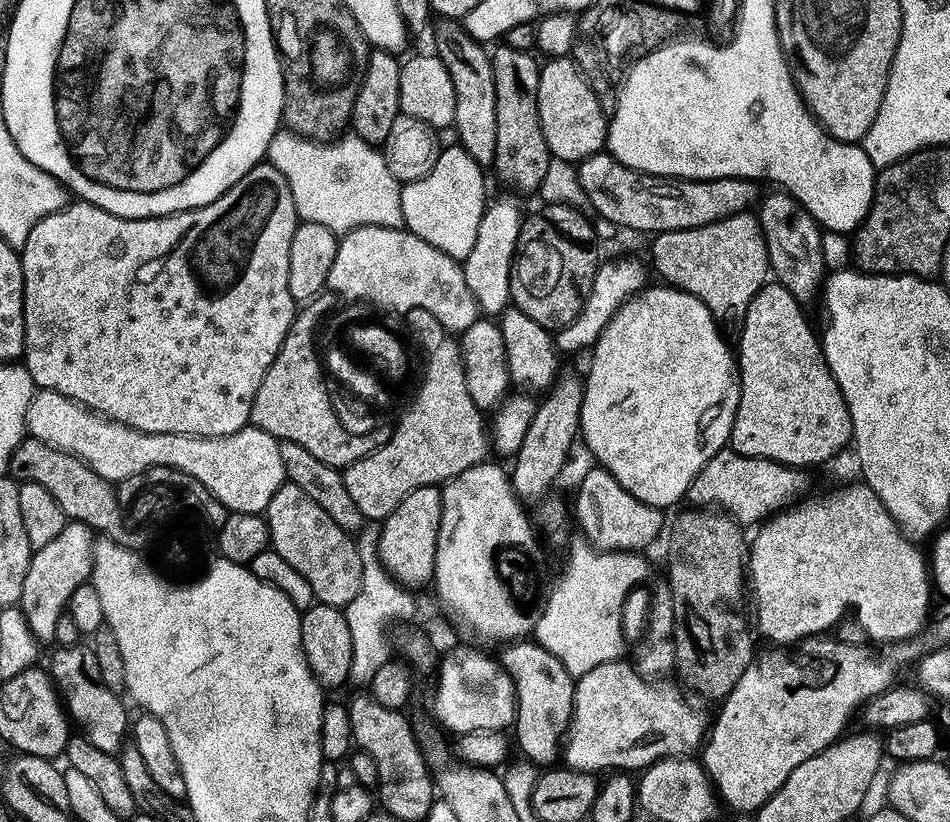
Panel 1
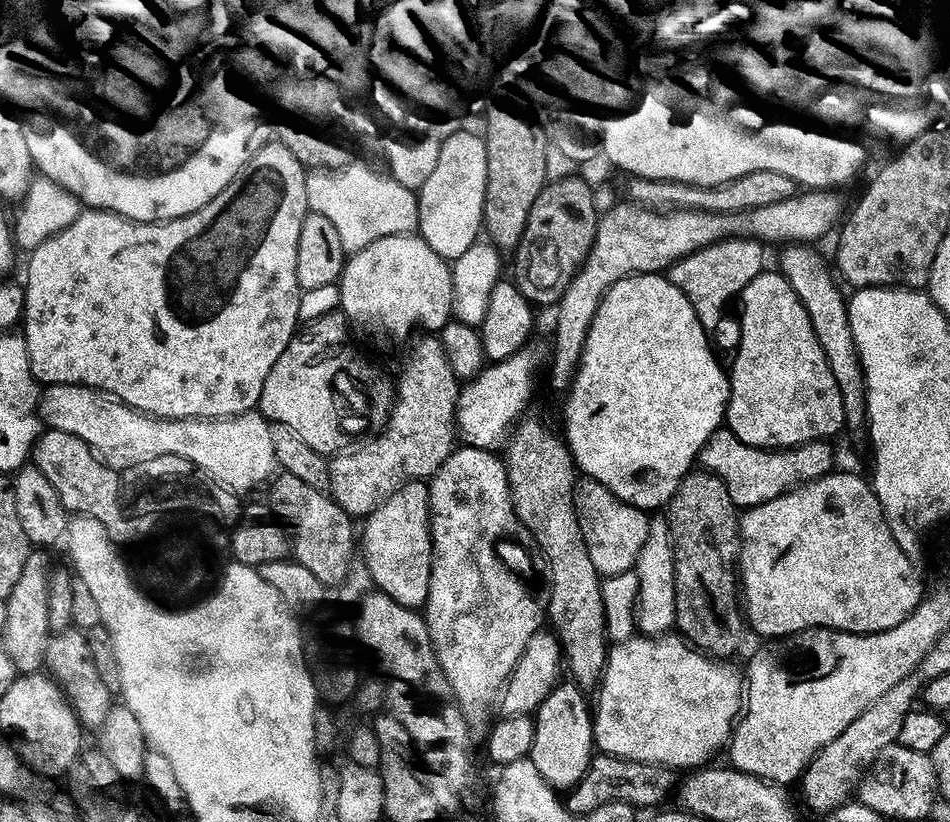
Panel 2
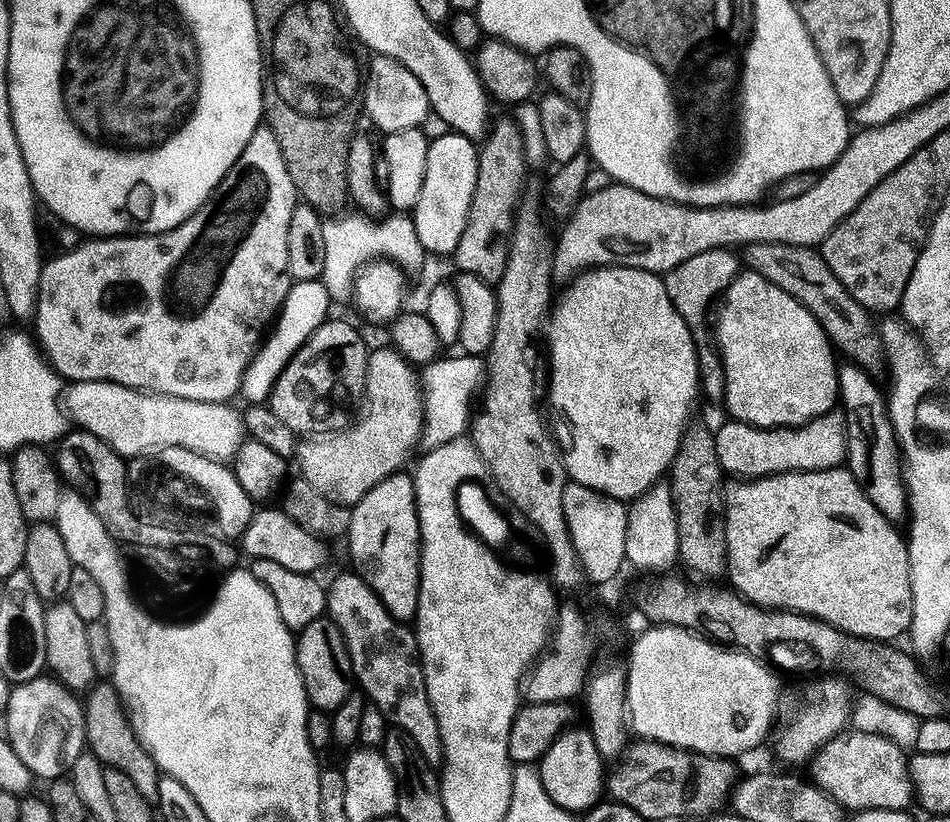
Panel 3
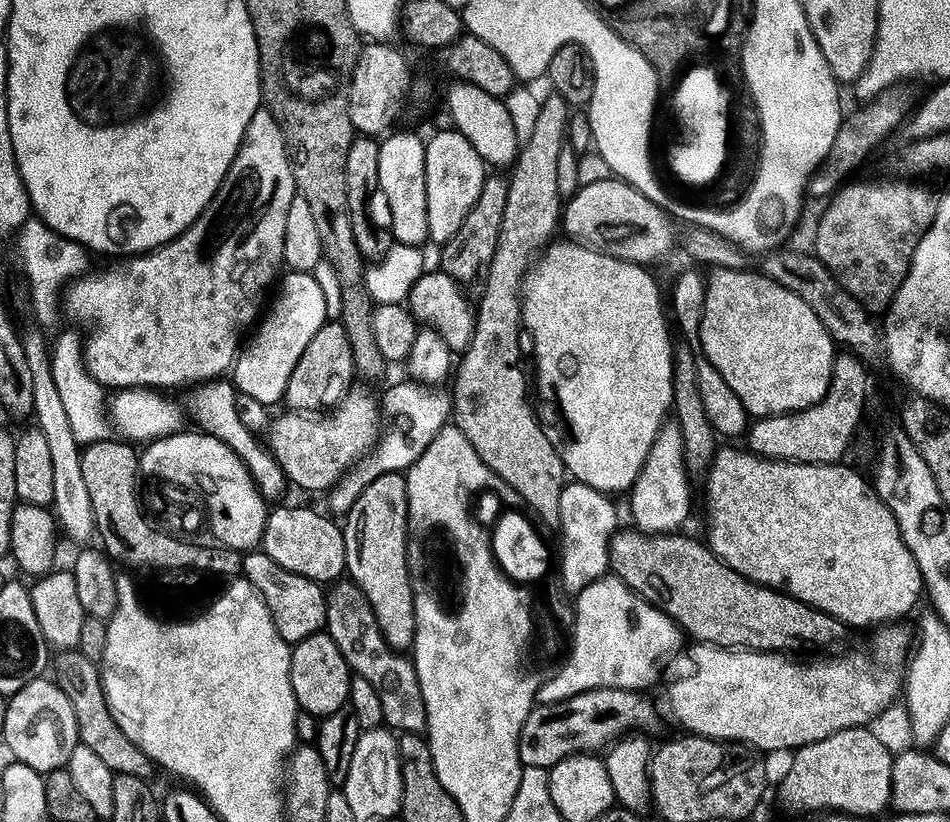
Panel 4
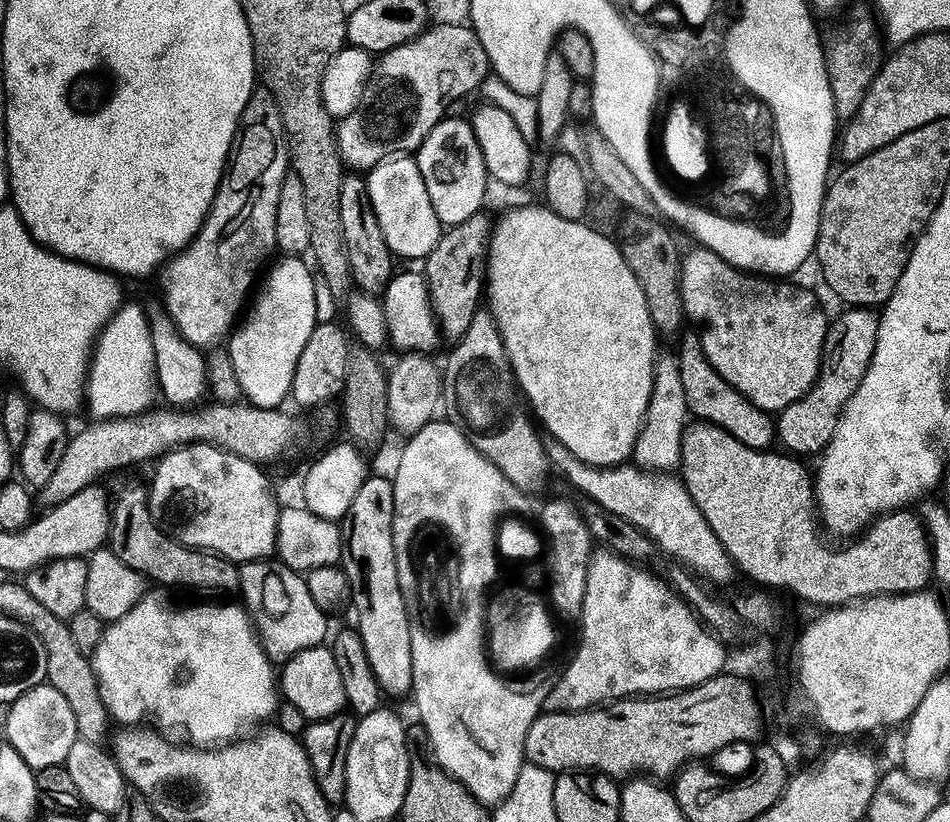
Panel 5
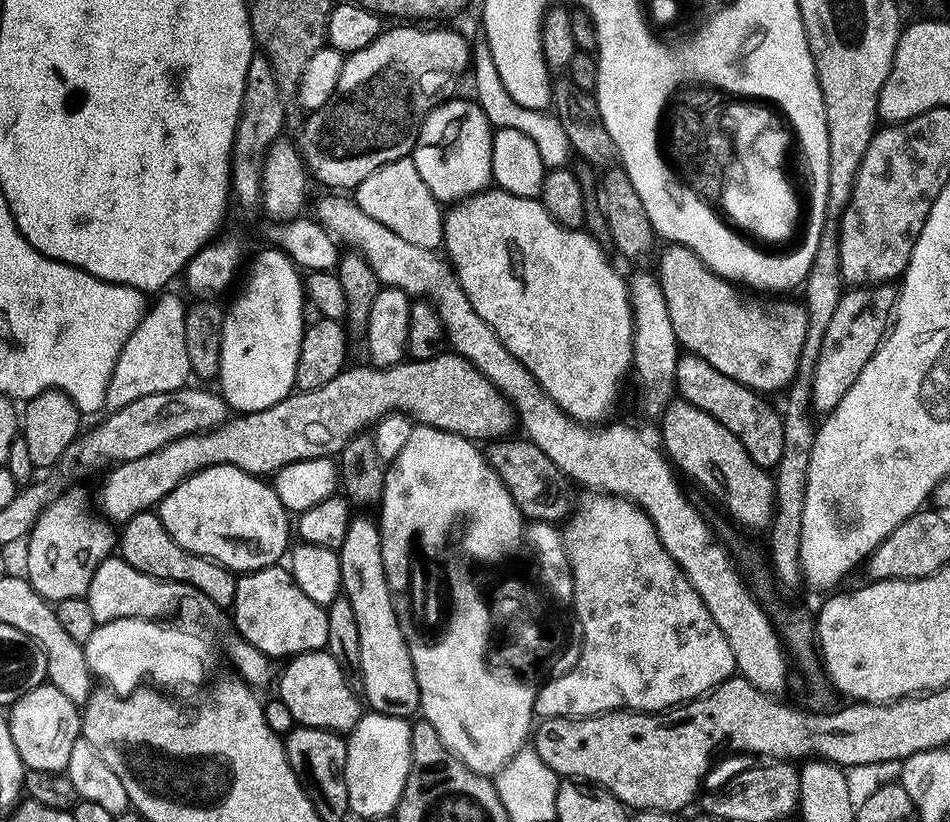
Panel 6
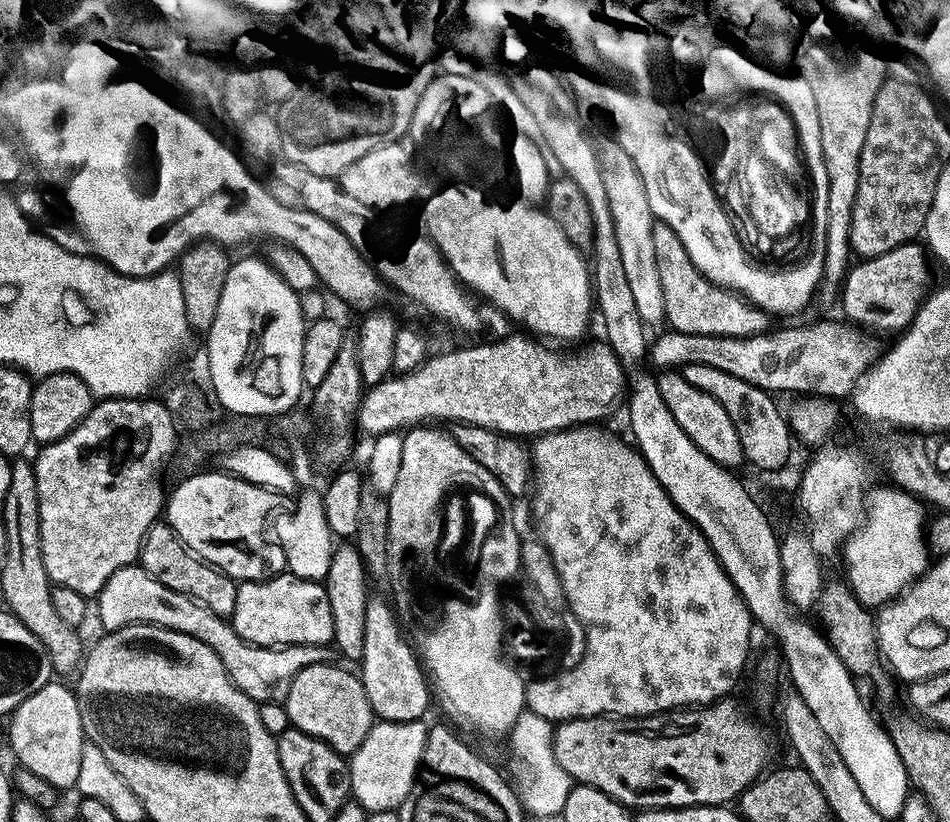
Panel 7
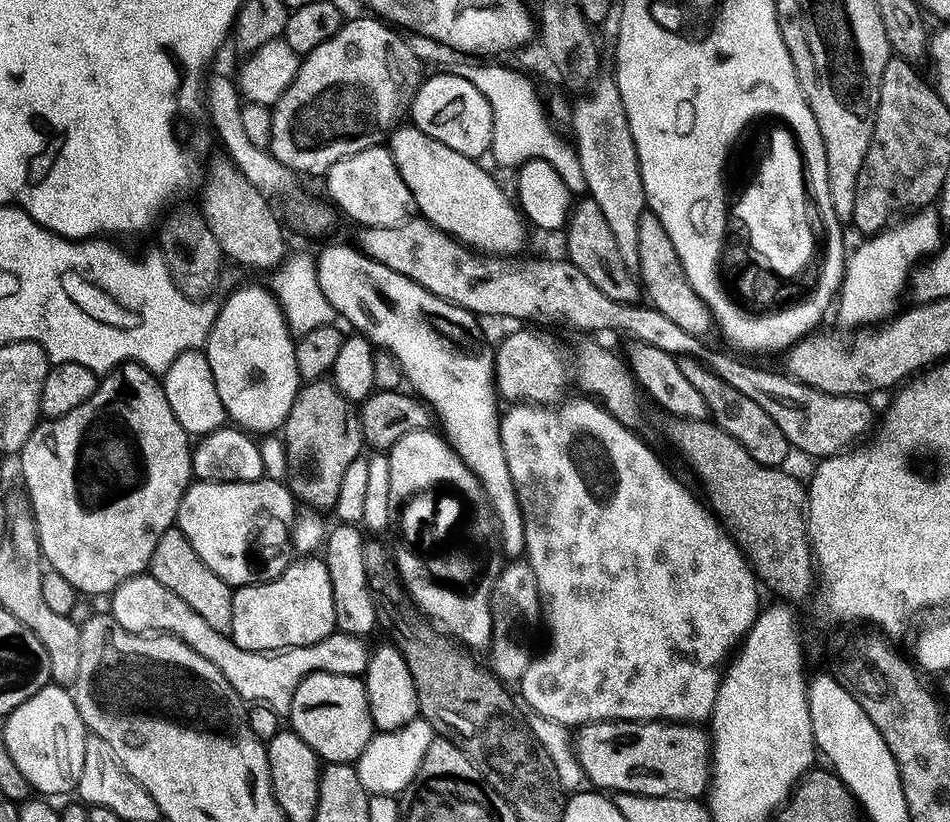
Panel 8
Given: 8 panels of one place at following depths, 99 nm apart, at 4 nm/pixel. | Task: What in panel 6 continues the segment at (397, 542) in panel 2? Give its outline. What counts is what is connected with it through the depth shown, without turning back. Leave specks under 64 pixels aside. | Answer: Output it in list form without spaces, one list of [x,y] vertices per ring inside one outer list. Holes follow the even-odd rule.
[[[368,514],[360,515],[364,516],[353,515],[349,519],[348,533],[338,549],[342,592],[350,606],[354,606],[354,619],[358,621],[358,647],[362,649],[362,682],[359,687],[371,711],[412,718],[420,712],[418,678],[408,640],[394,614],[394,602],[390,602],[390,586],[386,586],[386,570],[382,566],[380,526]]]

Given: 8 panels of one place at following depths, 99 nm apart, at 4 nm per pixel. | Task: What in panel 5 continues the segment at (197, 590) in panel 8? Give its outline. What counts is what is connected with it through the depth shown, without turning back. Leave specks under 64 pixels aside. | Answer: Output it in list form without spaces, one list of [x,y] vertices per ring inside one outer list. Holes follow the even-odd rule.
[[[128,480],[116,488],[110,500],[111,515],[108,521],[108,539],[113,554],[130,570],[144,576],[145,581],[157,580],[160,584],[177,584],[180,588],[205,588],[208,592],[233,592],[240,587],[240,570],[237,561],[227,560],[217,552],[190,548],[159,528],[148,509],[145,485]]]

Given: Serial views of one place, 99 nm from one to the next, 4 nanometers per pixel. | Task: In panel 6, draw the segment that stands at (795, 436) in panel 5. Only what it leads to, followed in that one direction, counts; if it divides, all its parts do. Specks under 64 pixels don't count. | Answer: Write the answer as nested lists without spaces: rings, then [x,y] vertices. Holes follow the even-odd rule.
[[[852,286],[841,295],[834,310],[834,318],[830,318],[830,326],[826,326],[826,334],[822,338],[822,350],[814,366],[810,405],[813,413],[827,414],[835,410],[838,402],[842,402],[846,390],[850,390],[858,374],[862,374],[862,366],[870,355],[870,346],[875,345],[885,335],[886,320],[884,324],[882,289],[880,286]]]

